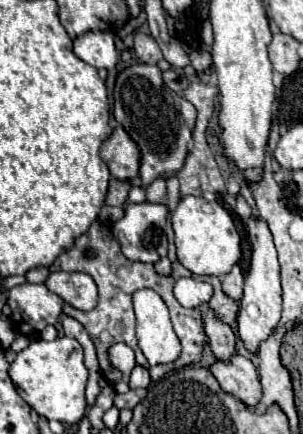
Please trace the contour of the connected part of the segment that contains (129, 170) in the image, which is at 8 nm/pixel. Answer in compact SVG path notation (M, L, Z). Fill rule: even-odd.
M118 124L112 136L102 144L100 158L110 168L110 174L118 180L132 180L140 170L140 148Z

